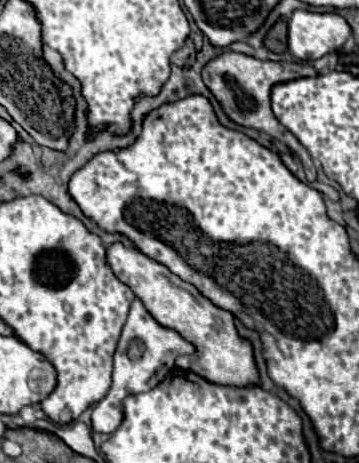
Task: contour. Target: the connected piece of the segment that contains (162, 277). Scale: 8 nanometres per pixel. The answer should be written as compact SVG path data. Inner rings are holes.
M114 243L108 247L106 255L114 275L134 291L134 295L144 303L144 307L148 307L148 311L152 311L152 315L156 315L156 321L164 323L164 327L172 327L196 347L194 355L176 359L180 369L194 371L212 383L228 387L260 385L260 371L254 361L254 345L250 339L242 339L238 335L234 315L230 311L216 307L192 283L182 281L168 267L148 259L138 249L126 249L122 243Z

